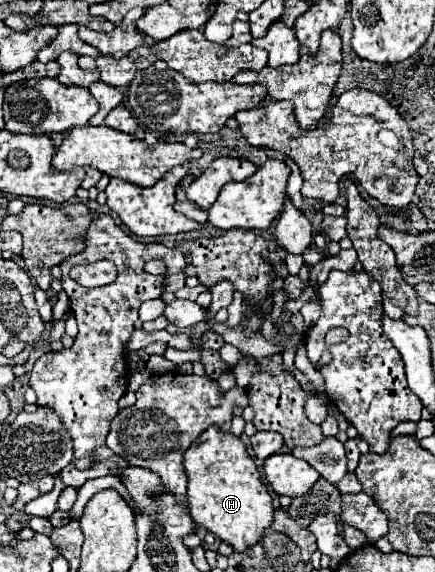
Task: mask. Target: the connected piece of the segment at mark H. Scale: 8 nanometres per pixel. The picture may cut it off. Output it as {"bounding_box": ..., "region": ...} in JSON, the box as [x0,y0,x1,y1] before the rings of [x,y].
{"bounding_box":[183,426,273,552],"region":[[[209,426],[185,450],[183,466],[187,474],[187,502],[195,522],[231,544],[235,552],[257,544],[273,522],[273,502],[241,438],[223,432],[219,426]]]}

